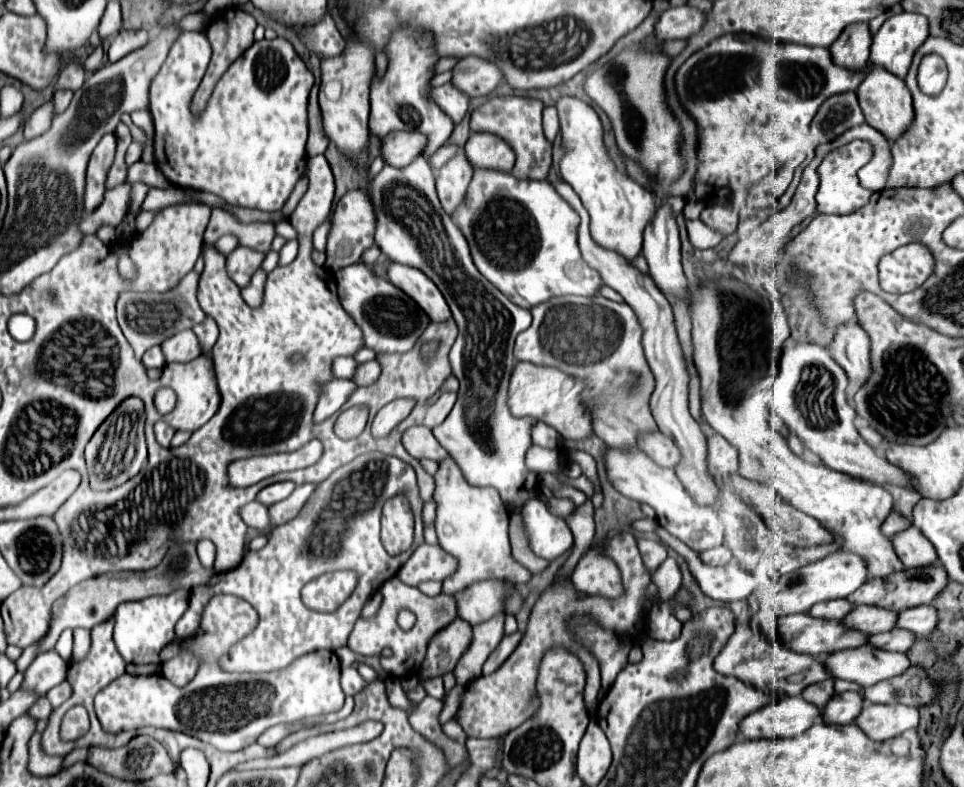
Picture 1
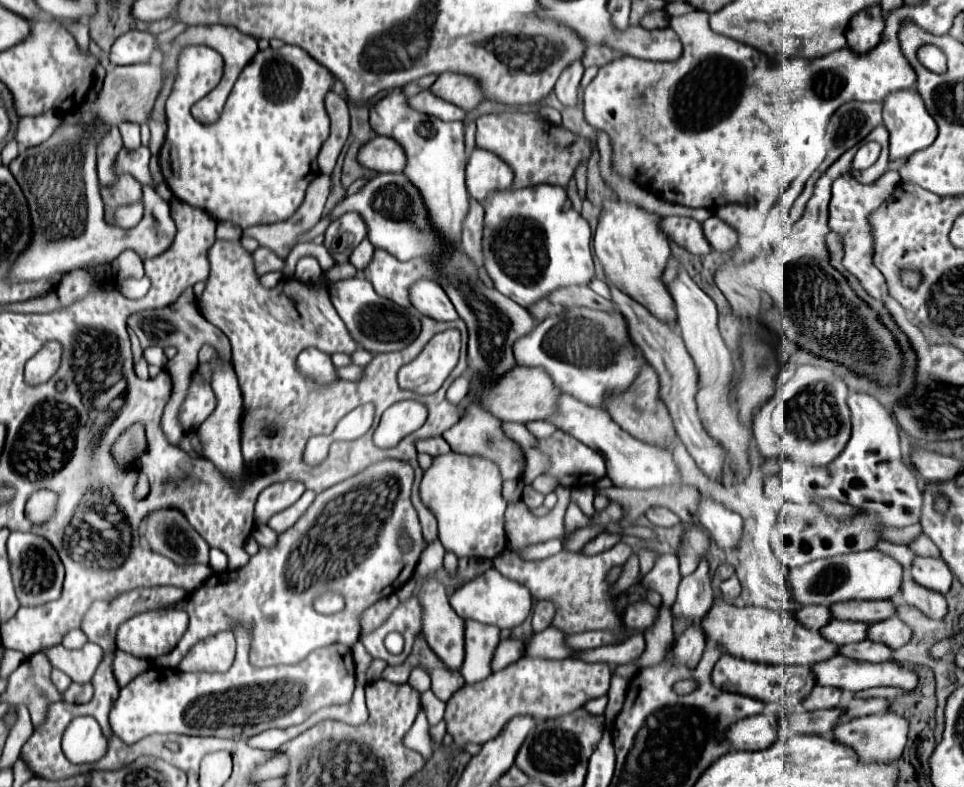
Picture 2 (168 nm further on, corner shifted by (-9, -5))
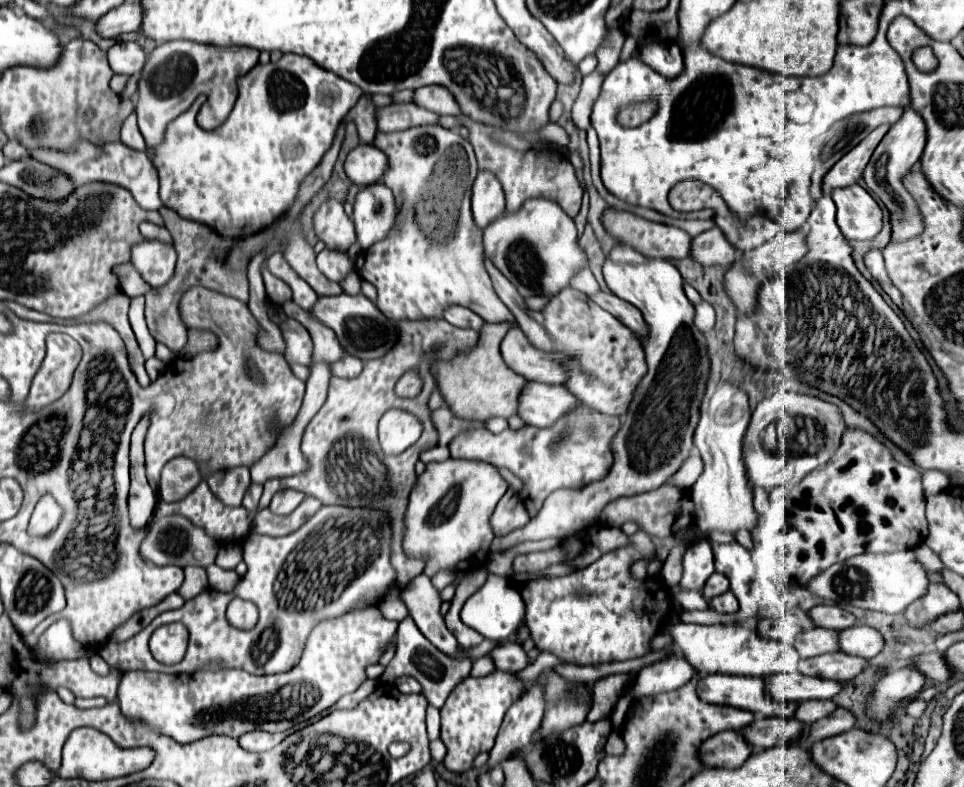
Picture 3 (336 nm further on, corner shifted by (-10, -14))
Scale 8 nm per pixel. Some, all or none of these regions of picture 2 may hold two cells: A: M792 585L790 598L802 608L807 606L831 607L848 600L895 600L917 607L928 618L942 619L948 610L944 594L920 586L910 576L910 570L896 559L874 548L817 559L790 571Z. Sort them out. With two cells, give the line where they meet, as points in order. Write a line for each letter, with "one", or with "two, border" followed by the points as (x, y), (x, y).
A: two, border (904, 568), (901, 584), (897, 591), (897, 598)

